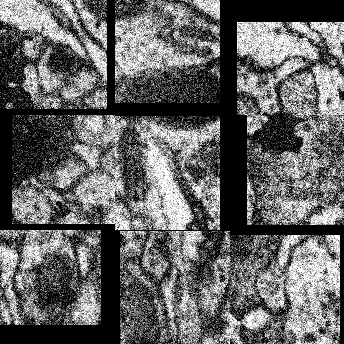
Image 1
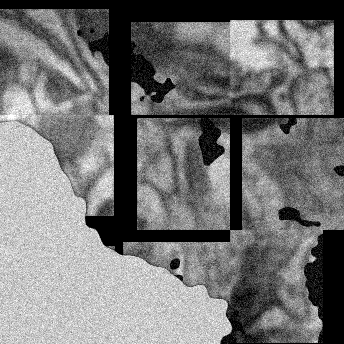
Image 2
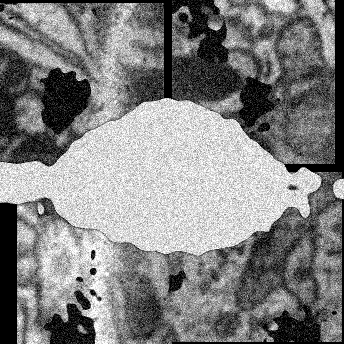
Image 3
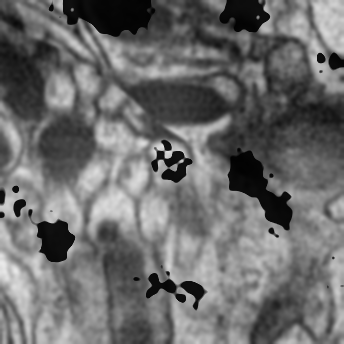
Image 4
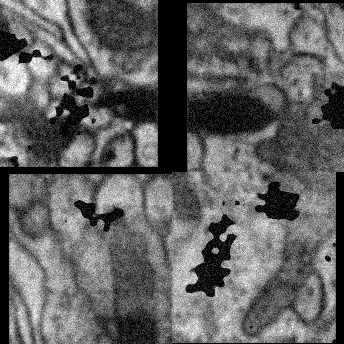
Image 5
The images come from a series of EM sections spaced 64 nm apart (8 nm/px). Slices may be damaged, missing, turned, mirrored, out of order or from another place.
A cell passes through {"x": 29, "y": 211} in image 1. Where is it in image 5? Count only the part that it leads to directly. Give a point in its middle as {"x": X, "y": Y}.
{"x": 22, "y": 186}

